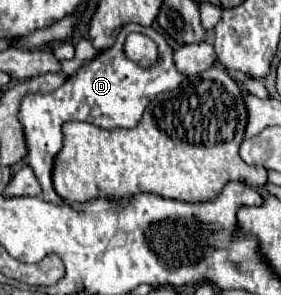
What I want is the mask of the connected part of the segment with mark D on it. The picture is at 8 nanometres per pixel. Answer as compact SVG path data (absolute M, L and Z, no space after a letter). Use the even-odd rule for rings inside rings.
M129 23L121 29L115 43L95 55L89 61L83 61L83 65L67 77L67 81L55 89L53 93L27 93L19 107L19 123L23 127L25 145L27 145L27 163L35 171L37 181L41 183L41 197L51 203L63 203L63 199L55 193L51 183L51 169L53 169L53 157L63 147L63 123L65 121L94 121L94 124L103 129L117 129L117 127L135 127L145 111L145 107L163 91L175 89L183 81L183 75L175 69L173 63L173 47L165 41L161 33L157 33L153 27L141 27L135 23ZM129 33L143 33L157 41L161 61L151 69L141 69L137 63L129 61L123 55L123 41Z

